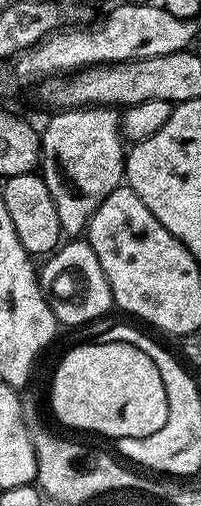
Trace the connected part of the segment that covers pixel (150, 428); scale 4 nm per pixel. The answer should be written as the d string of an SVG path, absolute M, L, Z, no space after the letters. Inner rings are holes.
M108 340L105 344L80 344L77 348L72 348L60 360L60 365L56 368L56 373L52 376L52 412L65 424L68 428L81 428L82 431L88 432L84 434L95 434L100 438L146 438L150 434L154 434L158 430L162 430L162 426L166 426L166 418L168 417L168 403L166 402L166 386L162 386L162 374L158 374L158 366L154 366L154 362L150 358L146 358L146 354L142 354L142 350L137 348L135 343L128 342L123 344L120 340Z

